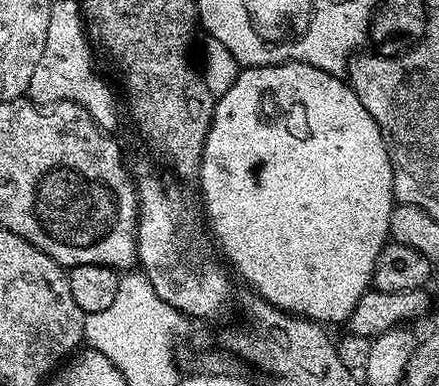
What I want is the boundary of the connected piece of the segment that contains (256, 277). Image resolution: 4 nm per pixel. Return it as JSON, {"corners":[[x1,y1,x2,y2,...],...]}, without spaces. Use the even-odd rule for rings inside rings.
{"corners":[[278,63,277,66,264,66,258,64,256,66,248,66,238,73,235,84,231,84,231,88,227,88,227,92,223,92,213,103,213,119,209,125,207,132,207,140,203,144,203,156,201,157,201,172,199,175,199,183,201,182,201,198,205,201,205,214,209,217,209,226,213,229,213,238,217,241,217,246,221,249,221,254,227,261,233,265,233,270,254,290,256,297,263,302,270,302,276,310,283,310,287,314,295,314,299,318,307,318,310,322,318,324,326,324,325,322,341,322,344,323,355,308,355,304,359,304,359,300,370,289,373,281,373,269,377,263,377,258,381,254,381,249,387,245,389,238,389,221,391,220,391,212,395,205,393,196,393,173,391,172,390,160,387,156,387,150,383,144,383,138,379,132,377,125,367,112,367,108,363,108,363,104,359,100,359,96,353,91,348,81,342,80,333,74,323,73,313,66,305,63]]}

